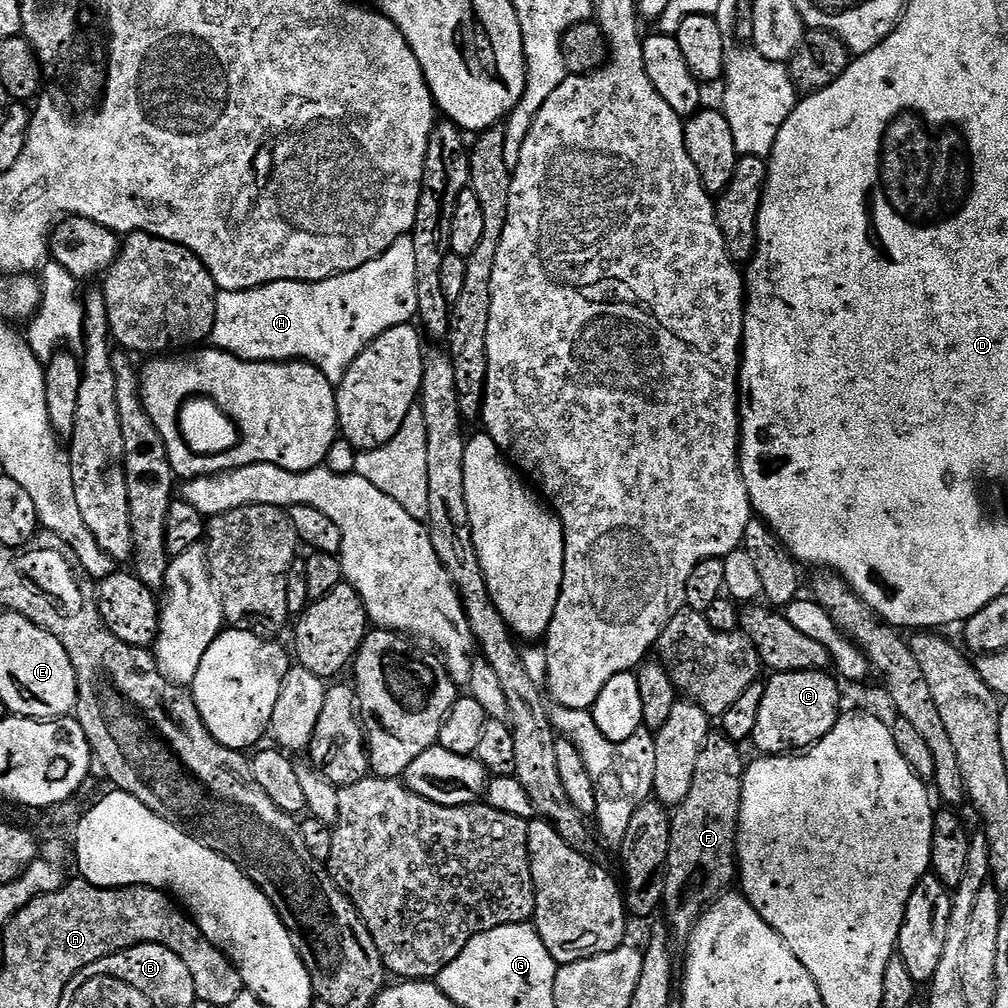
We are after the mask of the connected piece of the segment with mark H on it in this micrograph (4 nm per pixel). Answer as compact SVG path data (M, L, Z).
M411 235L398 238L390 250L378 258L358 266L358 270L327 276L313 284L297 280L283 280L263 284L261 288L247 288L241 292L216 293L216 317L210 340L217 348L243 360L302 360L313 364L334 386L342 382L346 370L386 330L413 323L417 319L418 286L414 270L414 242Z

